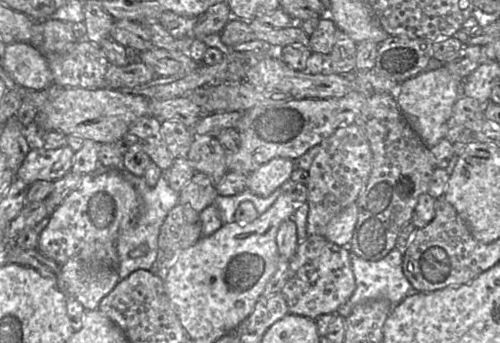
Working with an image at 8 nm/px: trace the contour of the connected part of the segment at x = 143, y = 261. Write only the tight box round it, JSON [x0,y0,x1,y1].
[116,170,179,279]

